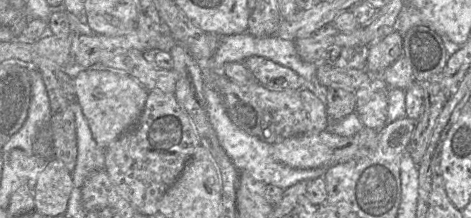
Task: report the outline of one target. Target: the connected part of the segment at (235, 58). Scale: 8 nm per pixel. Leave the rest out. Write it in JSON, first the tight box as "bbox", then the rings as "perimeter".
{"bbox":[202,32,327,104],"perimeter":[[[248,32],[221,37],[217,50],[212,56],[210,62],[208,62],[208,64],[202,65],[204,66],[205,71],[213,70],[214,72],[223,73],[223,67],[227,63],[244,62],[247,58],[251,56],[264,57],[296,72],[303,80],[303,88],[307,88],[308,90],[310,90],[325,104],[327,88],[322,86],[317,80],[316,71],[318,64],[303,61],[297,53],[294,41],[295,40],[282,39],[277,35],[255,37]]]}

